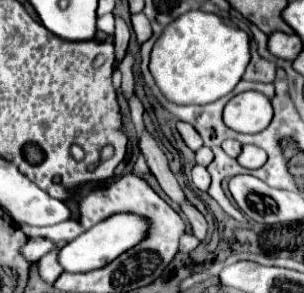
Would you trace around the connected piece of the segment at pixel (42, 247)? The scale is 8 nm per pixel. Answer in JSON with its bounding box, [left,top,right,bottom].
[23,239,53,263]

